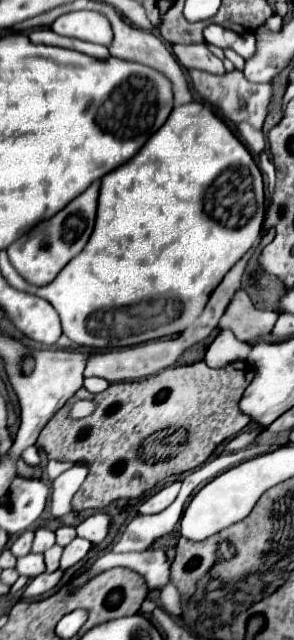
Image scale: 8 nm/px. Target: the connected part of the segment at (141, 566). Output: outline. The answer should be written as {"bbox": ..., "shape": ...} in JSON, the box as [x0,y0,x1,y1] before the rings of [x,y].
{"bbox":[115,550,169,590],"shape":[[[147,550],[141,554],[115,554],[115,566],[129,566],[139,572],[149,590],[162,589],[169,582],[169,562],[163,550]]]}

